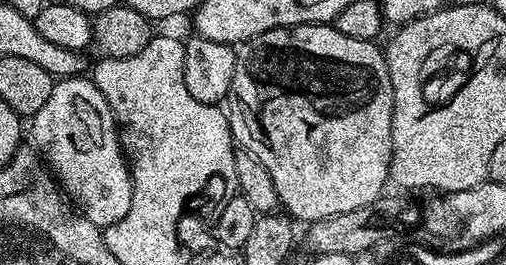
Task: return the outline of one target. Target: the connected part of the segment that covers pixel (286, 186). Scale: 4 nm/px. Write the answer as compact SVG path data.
M335 24L291 25L285 29L271 29L260 33L254 39L243 42L236 49L234 63L234 79L230 90L231 100L236 100L237 117L231 122L232 140L239 148L250 151L270 171L270 179L274 179L274 187L280 196L281 206L297 222L313 223L324 221L330 216L342 215L344 212L357 210L367 204L374 203L385 192L384 184L389 184L390 159L392 158L392 84L388 74L388 62L381 46L371 41L350 39L350 35L342 35Z

